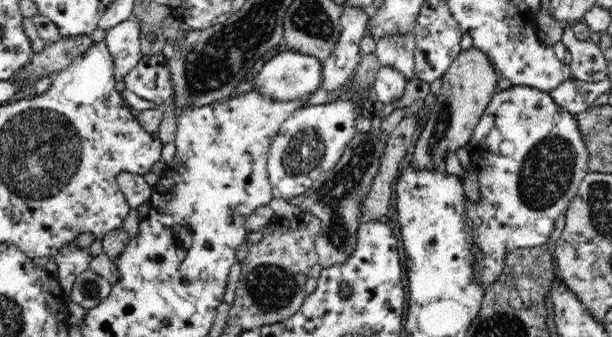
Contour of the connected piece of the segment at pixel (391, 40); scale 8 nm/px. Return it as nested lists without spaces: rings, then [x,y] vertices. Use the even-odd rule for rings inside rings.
[[[393,32],[376,40],[374,52],[379,57],[381,65],[387,65],[401,70],[405,78],[414,75],[415,32]]]

